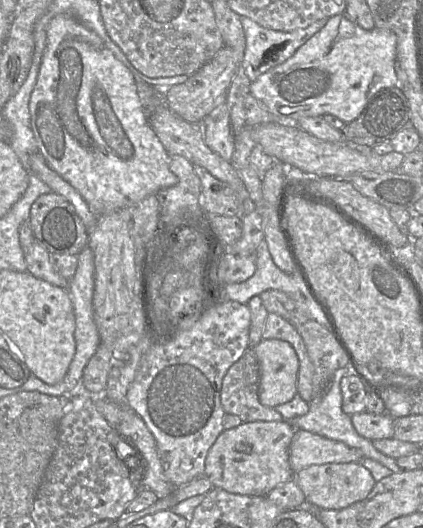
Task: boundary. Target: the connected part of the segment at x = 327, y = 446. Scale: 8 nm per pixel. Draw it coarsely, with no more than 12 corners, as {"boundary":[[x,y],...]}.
{"boundary":[[301,429],[289,449],[293,473],[361,462],[359,449]]}

